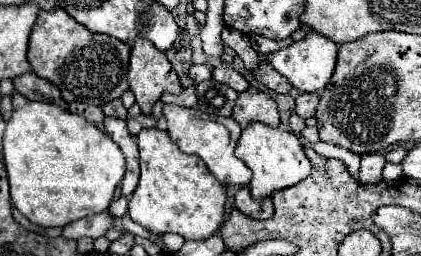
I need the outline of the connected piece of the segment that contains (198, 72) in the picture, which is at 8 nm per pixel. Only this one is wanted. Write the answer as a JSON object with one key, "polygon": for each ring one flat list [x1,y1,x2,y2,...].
{"polygon":[[192,64,190,66,190,78,198,84,198,82,202,82,202,80,210,80,212,78,212,70,208,68,208,66,204,66,204,64]]}

